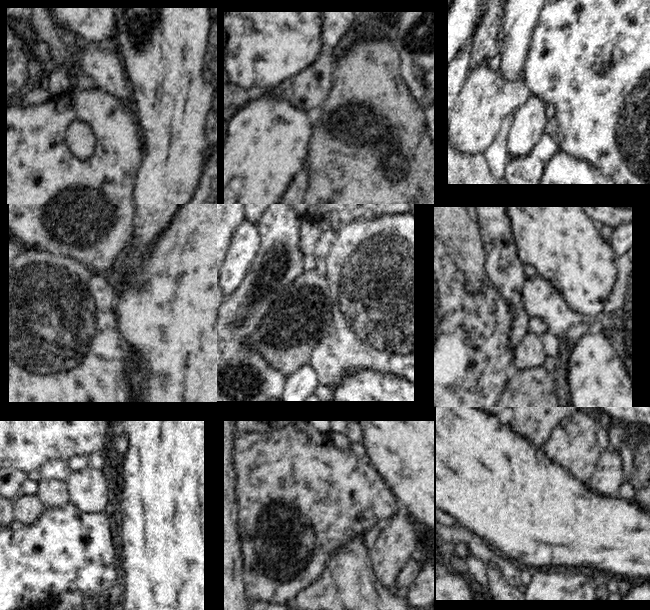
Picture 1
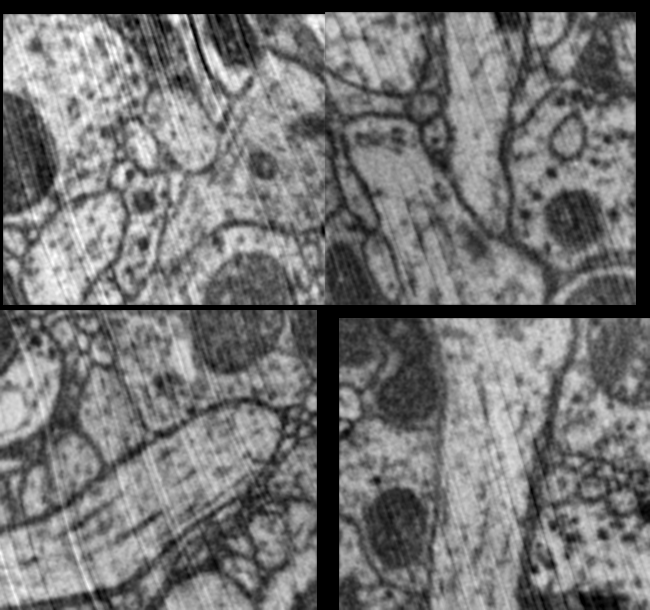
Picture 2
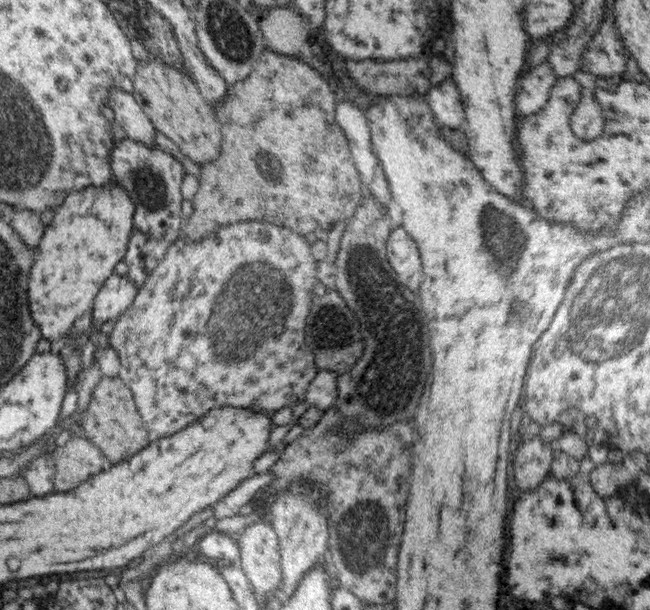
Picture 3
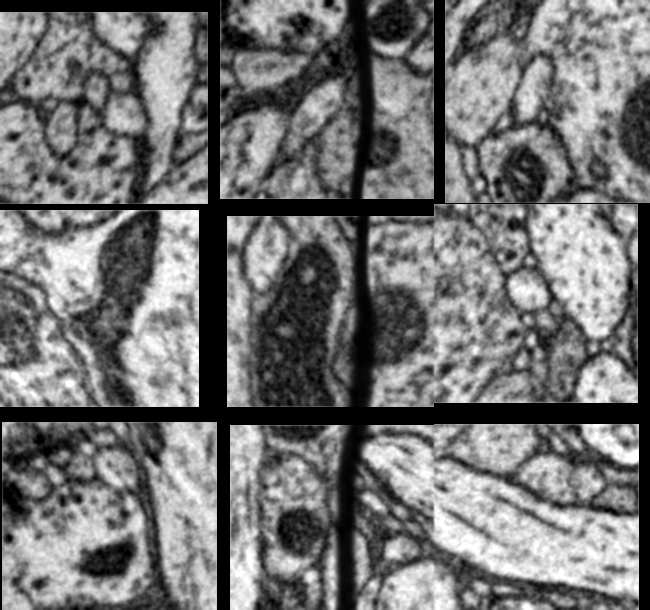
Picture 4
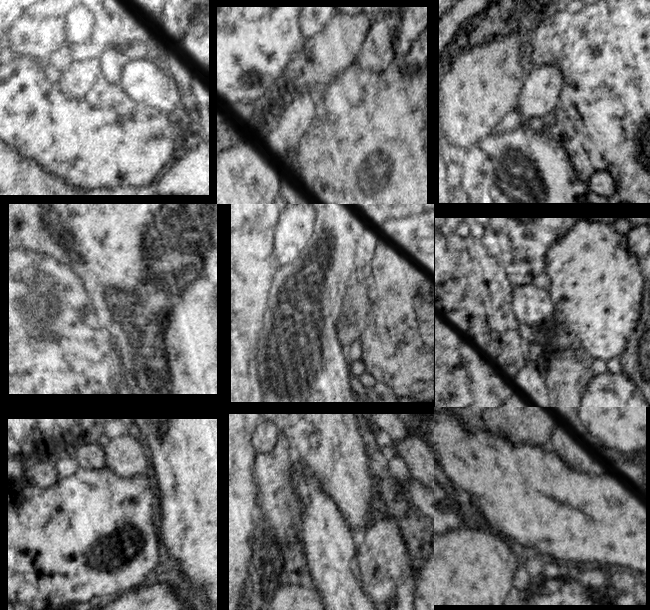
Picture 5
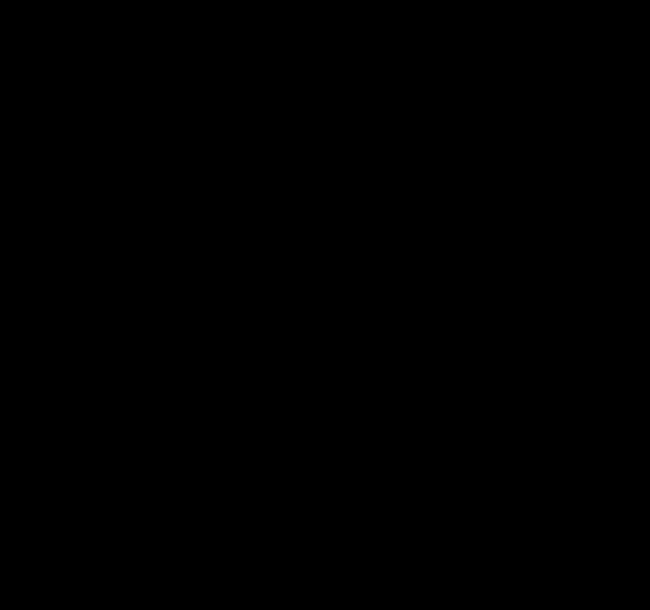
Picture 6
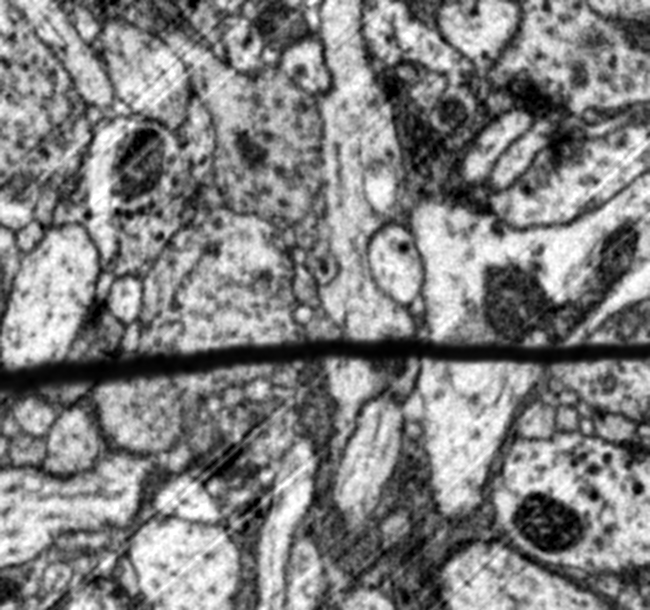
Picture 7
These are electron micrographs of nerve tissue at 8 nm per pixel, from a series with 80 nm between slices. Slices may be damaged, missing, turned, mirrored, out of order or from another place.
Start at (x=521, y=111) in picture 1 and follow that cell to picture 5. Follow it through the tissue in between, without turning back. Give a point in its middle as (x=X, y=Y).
(x=541, y=92)

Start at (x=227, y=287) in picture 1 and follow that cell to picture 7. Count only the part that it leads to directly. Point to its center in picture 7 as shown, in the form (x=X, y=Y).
(x=394, y=264)

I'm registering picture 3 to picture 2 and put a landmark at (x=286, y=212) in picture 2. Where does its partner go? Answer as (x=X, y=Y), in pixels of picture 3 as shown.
(x=295, y=215)

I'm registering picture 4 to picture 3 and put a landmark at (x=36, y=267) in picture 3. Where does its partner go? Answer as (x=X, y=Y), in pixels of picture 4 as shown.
(x=622, y=262)

